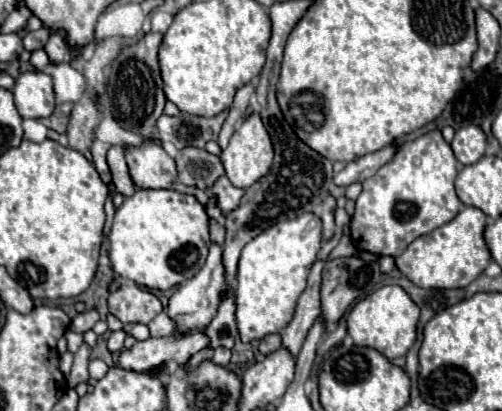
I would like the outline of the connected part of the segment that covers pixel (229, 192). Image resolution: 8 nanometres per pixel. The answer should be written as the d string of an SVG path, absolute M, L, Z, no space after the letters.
M224 175L224 177L220 177L220 179L212 185L212 189L210 189L208 193L218 197L218 205L220 205L220 209L222 209L222 213L226 215L226 213L230 213L230 209L236 209L236 207L238 207L244 189L234 187L234 185L230 183L230 179Z

